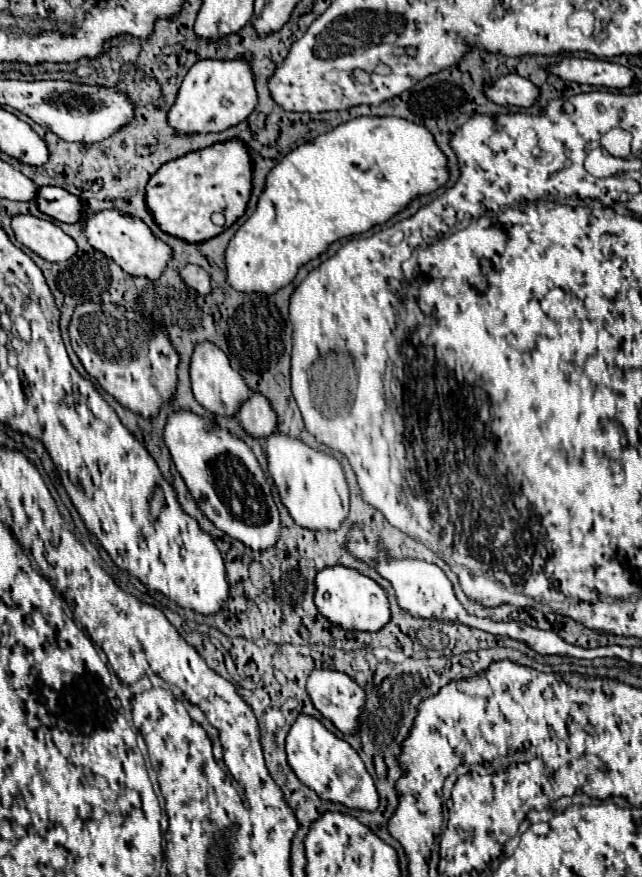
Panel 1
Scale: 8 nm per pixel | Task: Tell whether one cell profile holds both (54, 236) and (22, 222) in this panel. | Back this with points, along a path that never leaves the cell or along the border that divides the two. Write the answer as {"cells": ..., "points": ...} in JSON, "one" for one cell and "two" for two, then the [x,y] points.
{"cells":"one","points":[[46,233]]}

